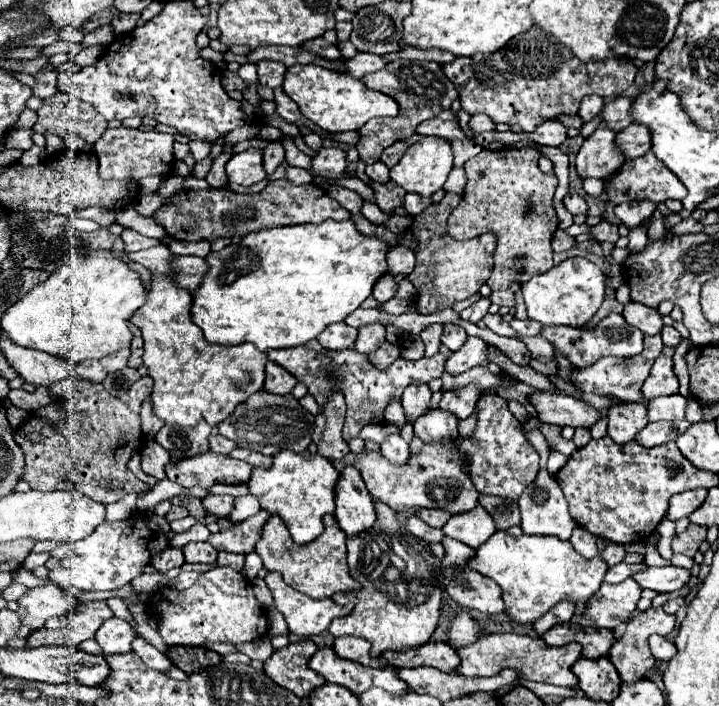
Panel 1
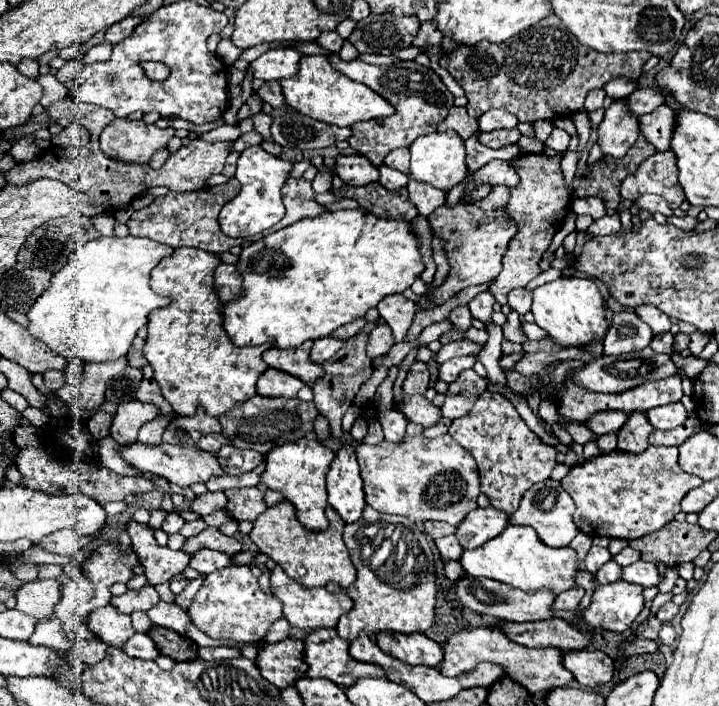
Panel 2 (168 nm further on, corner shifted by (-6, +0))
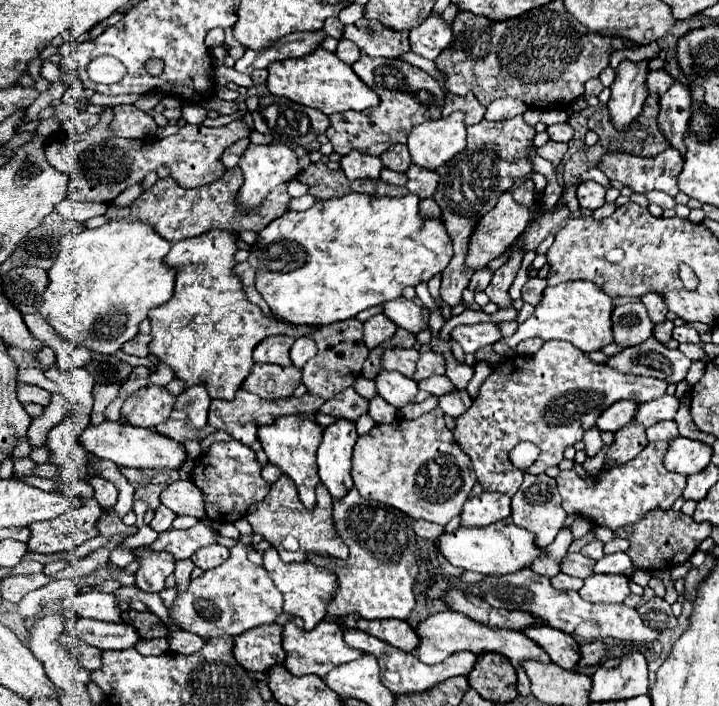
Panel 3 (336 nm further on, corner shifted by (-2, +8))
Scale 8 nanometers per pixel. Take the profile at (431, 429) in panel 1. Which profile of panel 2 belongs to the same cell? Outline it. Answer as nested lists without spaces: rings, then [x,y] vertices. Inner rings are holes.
[[[406,396],[402,400],[402,412],[410,422],[420,424],[422,428],[430,428],[440,422],[442,412],[438,406],[428,402],[424,396]]]

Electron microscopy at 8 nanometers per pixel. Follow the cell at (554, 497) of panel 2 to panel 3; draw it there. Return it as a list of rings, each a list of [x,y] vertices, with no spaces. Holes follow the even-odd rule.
[[[526,474],[520,490],[512,498],[512,520],[516,526],[522,526],[536,534],[538,548],[546,548],[556,538],[556,534],[560,532],[566,520],[566,512],[562,508],[562,498],[558,494],[556,480],[548,478],[546,474],[538,474],[538,476]]]

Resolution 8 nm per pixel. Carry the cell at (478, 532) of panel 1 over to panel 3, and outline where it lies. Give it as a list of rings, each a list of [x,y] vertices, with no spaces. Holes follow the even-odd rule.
[[[482,492],[480,496],[468,498],[464,502],[464,510],[462,510],[462,524],[464,526],[488,526],[494,522],[500,522],[504,518],[510,516],[510,498],[500,494],[500,492]]]

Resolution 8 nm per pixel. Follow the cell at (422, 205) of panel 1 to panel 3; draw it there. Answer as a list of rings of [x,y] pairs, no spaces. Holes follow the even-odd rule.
[[[412,164],[406,172],[408,176],[408,184],[406,188],[414,194],[418,194],[422,200],[432,196],[436,186],[438,186],[438,174],[434,170],[428,170],[428,168],[418,168],[416,164]]]

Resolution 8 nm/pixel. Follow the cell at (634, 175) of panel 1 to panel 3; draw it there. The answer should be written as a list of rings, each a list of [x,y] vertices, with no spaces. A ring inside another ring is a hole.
[[[668,148],[662,154],[654,156],[654,158],[638,158],[634,154],[628,152],[612,152],[612,154],[604,154],[598,168],[608,176],[610,182],[620,182],[622,186],[632,188],[634,192],[650,192],[650,190],[662,190],[668,196],[676,196],[678,190],[678,174],[682,172],[682,156],[678,150]]]

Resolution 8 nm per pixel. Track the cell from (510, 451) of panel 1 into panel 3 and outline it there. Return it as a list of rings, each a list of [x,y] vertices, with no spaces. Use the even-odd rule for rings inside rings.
[[[548,340],[548,342],[544,342],[544,346],[536,354],[532,354],[532,356],[516,354],[510,358],[504,358],[492,370],[492,374],[480,386],[478,398],[472,402],[472,408],[466,410],[460,418],[456,418],[454,440],[458,442],[462,452],[470,456],[476,478],[484,490],[514,496],[522,484],[524,472],[518,470],[510,462],[508,454],[518,442],[528,440],[528,442],[534,442],[542,450],[538,460],[528,470],[530,474],[542,474],[546,468],[558,466],[562,462],[564,450],[568,446],[574,446],[576,442],[580,442],[584,432],[596,426],[596,418],[610,404],[614,404],[618,400],[632,400],[636,404],[644,404],[654,398],[664,396],[666,386],[668,384],[658,378],[622,374],[622,372],[608,368],[606,364],[596,364],[584,352],[580,352],[578,348],[574,348],[572,344],[568,344],[564,340]]]

